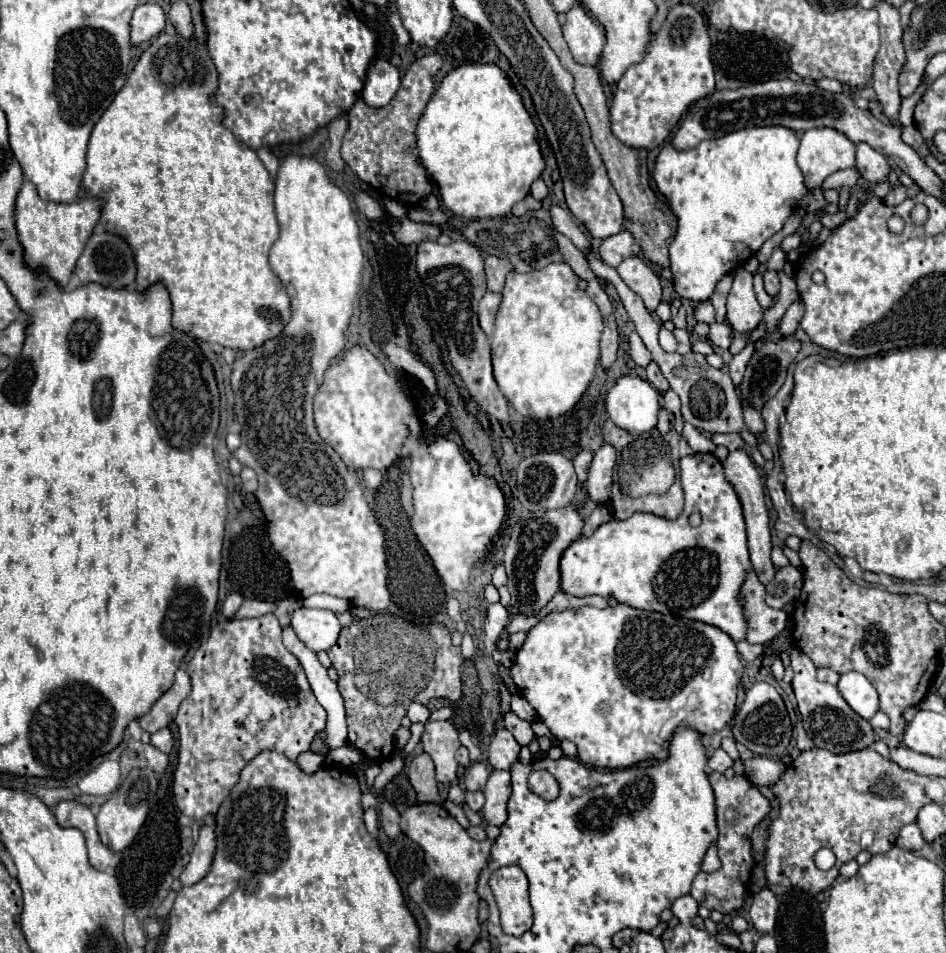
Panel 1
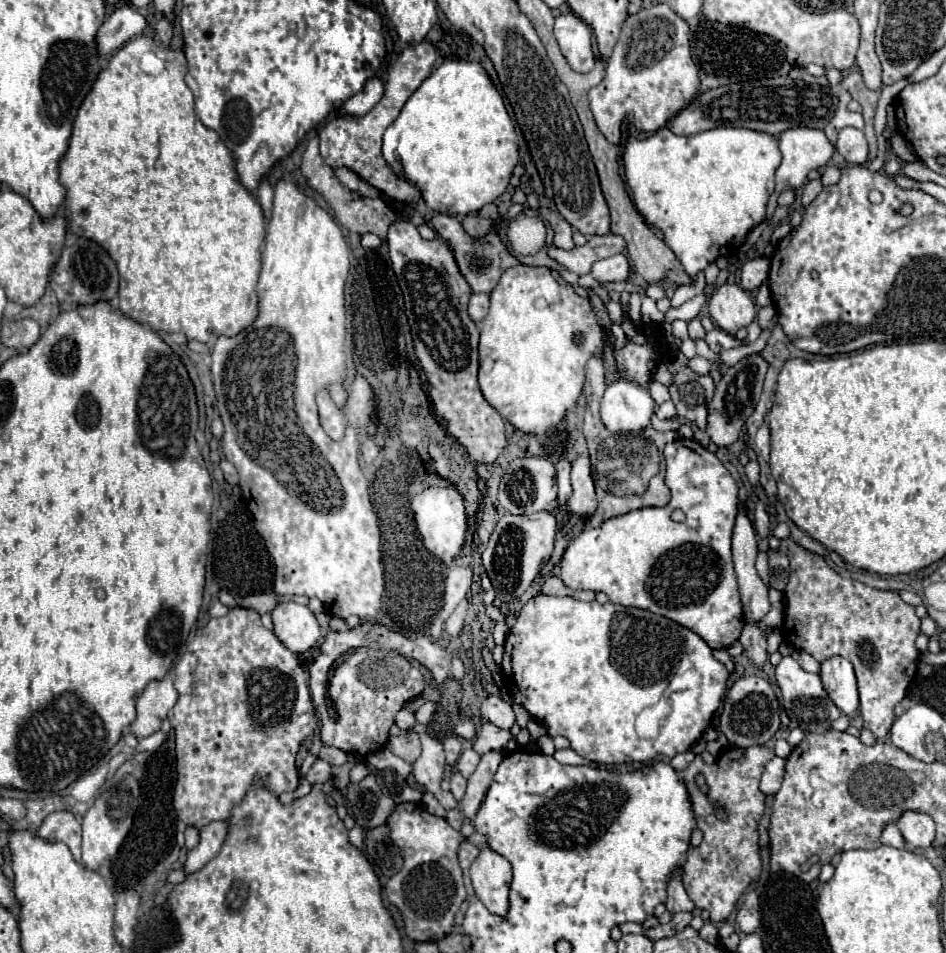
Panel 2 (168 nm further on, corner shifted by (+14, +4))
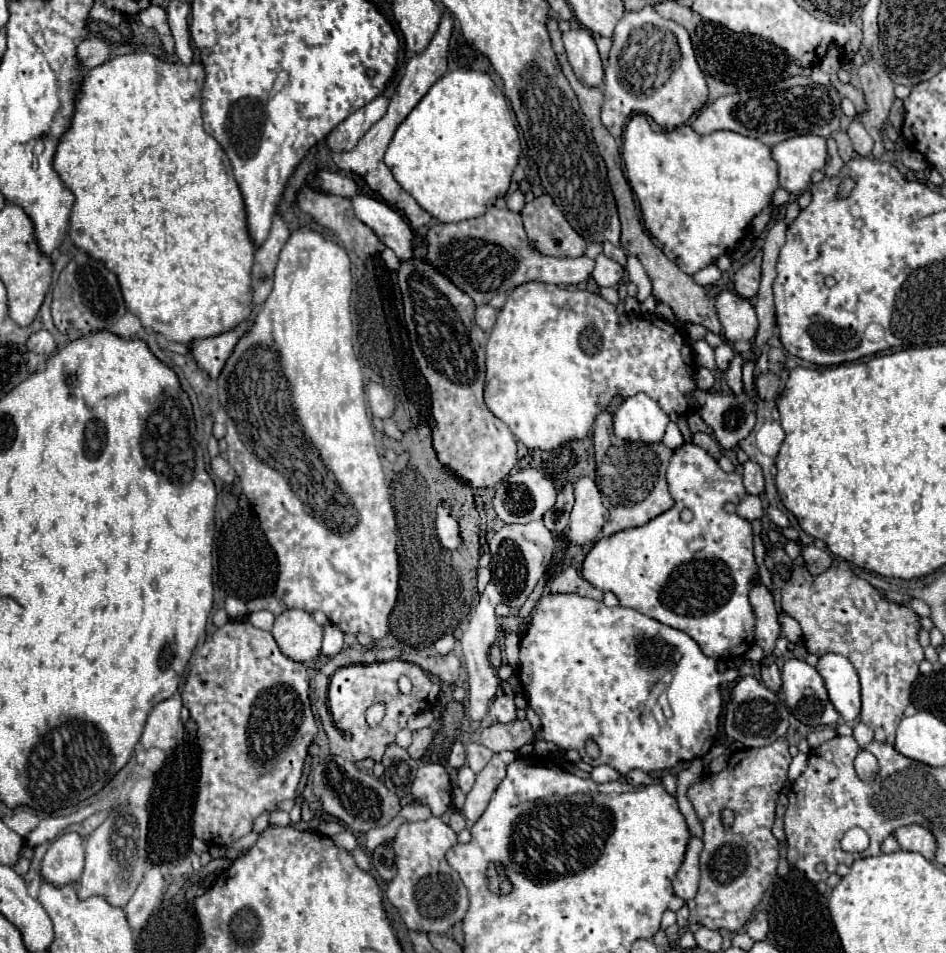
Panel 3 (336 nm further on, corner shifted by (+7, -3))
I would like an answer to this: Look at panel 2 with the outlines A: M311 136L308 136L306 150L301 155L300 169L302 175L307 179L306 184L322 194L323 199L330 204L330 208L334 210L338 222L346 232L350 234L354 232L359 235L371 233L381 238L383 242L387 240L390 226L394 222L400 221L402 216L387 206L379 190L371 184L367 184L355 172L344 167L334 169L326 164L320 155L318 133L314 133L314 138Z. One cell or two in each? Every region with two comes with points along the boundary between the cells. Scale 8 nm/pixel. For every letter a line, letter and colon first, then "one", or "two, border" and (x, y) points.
A: two, border (335, 169), (333, 171), (335, 175), (349, 189), (357, 191), (365, 197), (381, 197)

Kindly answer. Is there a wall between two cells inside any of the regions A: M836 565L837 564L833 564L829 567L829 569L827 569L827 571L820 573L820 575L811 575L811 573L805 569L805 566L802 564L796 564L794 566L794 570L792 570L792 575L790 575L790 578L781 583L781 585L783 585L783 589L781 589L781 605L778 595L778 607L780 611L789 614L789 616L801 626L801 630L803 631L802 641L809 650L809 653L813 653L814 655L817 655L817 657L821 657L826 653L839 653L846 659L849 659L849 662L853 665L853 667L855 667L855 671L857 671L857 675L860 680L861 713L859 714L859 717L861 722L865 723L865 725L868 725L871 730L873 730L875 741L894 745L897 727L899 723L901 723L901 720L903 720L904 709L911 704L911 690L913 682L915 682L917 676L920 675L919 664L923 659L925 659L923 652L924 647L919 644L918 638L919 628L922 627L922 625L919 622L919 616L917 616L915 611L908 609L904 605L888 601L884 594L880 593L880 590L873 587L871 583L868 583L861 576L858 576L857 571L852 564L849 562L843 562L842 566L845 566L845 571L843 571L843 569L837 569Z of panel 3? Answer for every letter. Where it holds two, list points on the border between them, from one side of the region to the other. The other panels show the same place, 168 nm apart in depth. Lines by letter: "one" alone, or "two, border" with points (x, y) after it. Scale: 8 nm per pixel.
A: one

